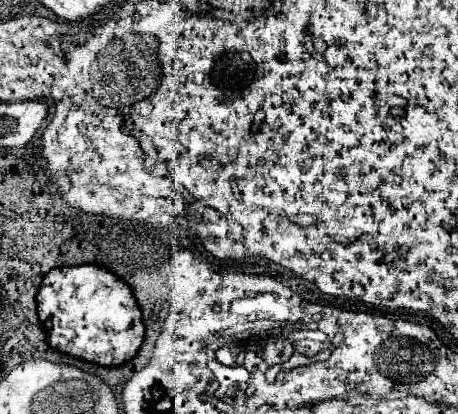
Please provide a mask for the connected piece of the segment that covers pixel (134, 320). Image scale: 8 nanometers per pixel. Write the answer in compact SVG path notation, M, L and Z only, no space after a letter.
M96 265L52 269L42 281L36 303L48 345L70 357L102 367L120 367L136 357L142 345L144 323L132 289Z

